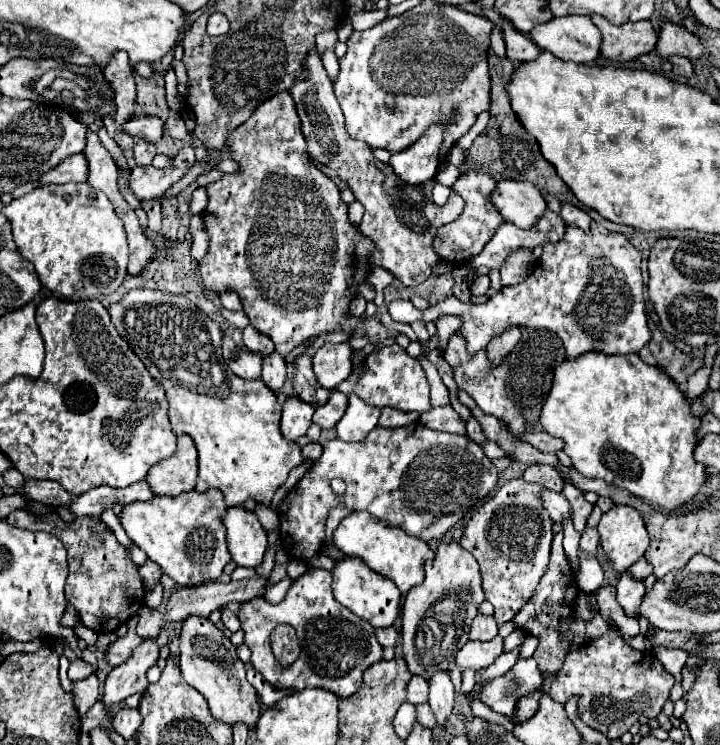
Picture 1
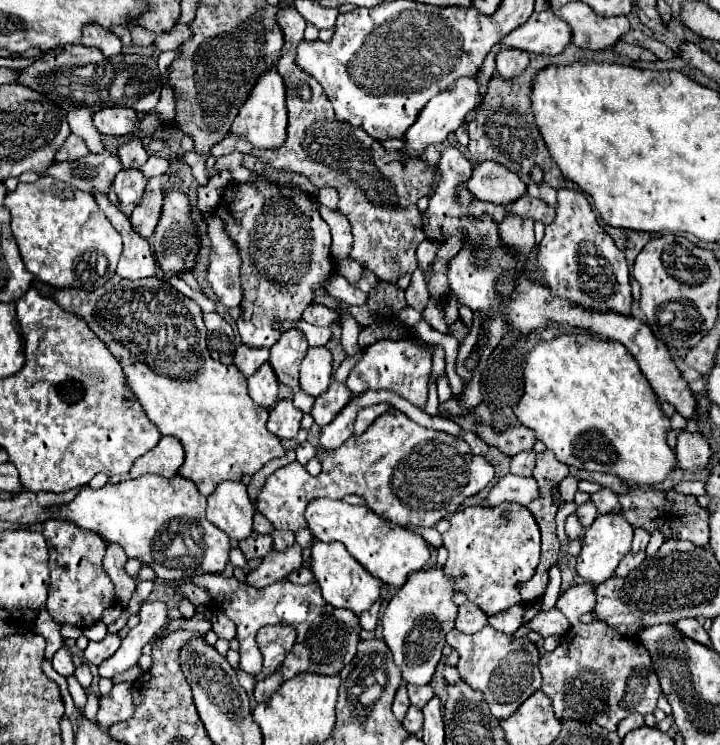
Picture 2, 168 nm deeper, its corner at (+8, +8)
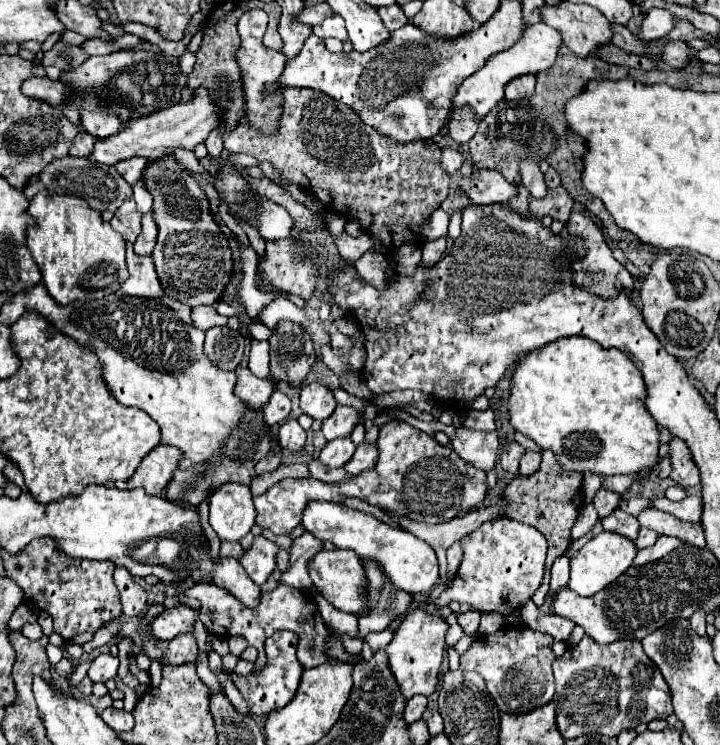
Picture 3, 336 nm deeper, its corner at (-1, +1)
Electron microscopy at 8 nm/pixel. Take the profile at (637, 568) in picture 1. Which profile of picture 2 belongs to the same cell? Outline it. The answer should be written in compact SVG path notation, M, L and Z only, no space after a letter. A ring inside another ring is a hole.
M634 530L634 542L632 542L632 552L640 552L640 550L644 550L646 548L646 544L648 544L648 540L650 540L650 534L646 532L646 530Z

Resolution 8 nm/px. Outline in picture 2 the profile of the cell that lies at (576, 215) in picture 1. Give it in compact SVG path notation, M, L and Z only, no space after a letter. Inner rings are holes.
M528 180L528 194L534 196L534 198L544 200L548 206L556 208L556 194L558 194L558 192L556 192L552 186L548 186L546 182L542 182L542 184L534 184L534 182Z

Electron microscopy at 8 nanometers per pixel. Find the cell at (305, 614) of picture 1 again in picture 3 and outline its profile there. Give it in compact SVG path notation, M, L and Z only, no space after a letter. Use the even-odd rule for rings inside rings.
M195 583L191 589L185 591L185 595L187 597L195 597L201 603L201 615L199 615L199 619L201 619L201 623L205 625L205 629L209 633L219 635L219 637L239 635L239 637L247 639L247 643L251 647L257 649L258 657L257 661L255 661L255 671L261 671L266 666L267 657L265 651L263 651L263 643L277 629L289 629L289 631L299 633L297 659L299 659L299 663L303 667L317 667L321 663L335 661L335 659L329 659L325 655L327 647L333 645L333 633L327 629L323 617L319 615L317 605L303 591L297 591L295 587L279 585L271 593L263 593L261 605L257 609L243 607L233 595L229 595L229 591L225 591L223 587L217 587L213 583Z

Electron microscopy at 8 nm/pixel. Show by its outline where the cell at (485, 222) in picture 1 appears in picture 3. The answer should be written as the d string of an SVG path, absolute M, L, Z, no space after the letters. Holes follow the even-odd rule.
M443 147L441 153L443 153L441 155L443 171L459 171L459 167L463 165L463 155L453 147Z

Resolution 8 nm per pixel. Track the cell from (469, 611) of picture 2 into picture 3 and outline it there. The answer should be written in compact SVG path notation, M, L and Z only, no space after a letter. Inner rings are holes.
M469 611L469 613L459 615L459 617L457 617L457 623L461 625L461 629L463 629L467 635L473 635L473 633L477 633L477 629L479 629L479 617L481 617L479 611Z

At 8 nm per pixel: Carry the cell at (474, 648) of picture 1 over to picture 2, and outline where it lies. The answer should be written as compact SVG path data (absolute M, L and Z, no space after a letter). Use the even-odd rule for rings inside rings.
M484 626L476 634L462 634L458 630L448 632L446 642L460 654L458 672L464 682L484 694L484 702L488 704L492 716L496 720L504 720L516 712L516 708L536 690L540 690L540 670L538 670L538 650L536 644L524 636L514 638L494 630L492 626ZM492 680L492 692L490 692Z

